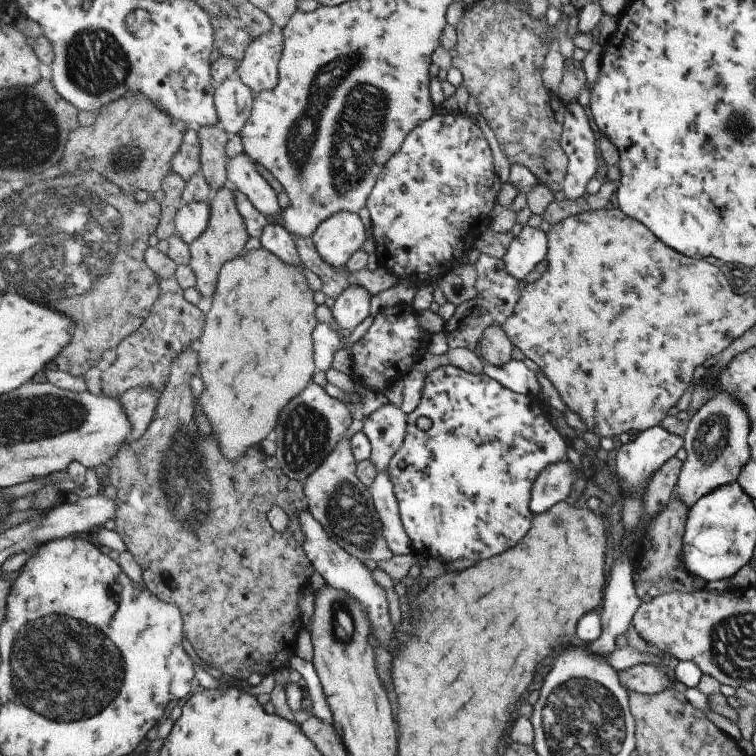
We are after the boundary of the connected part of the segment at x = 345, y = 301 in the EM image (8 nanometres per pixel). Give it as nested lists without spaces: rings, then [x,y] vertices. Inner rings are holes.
[[[355,281],[336,298],[332,314],[345,332],[353,332],[371,314],[373,293]]]

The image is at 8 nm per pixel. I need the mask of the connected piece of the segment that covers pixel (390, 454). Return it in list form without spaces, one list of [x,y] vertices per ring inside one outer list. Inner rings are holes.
[[[393,404],[382,406],[363,419],[362,431],[372,444],[371,460],[379,471],[390,466],[408,431],[408,414]]]

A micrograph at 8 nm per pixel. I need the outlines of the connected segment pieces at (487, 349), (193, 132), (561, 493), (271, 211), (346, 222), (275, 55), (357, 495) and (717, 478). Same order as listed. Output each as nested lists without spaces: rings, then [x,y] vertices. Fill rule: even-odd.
[[[491,325],[479,340],[478,353],[487,363],[503,366],[511,362],[513,341],[501,325]]]
[[[189,128],[184,134],[184,144],[172,160],[173,172],[179,173],[187,182],[201,172],[201,141],[197,128]]]
[[[561,461],[543,470],[532,488],[531,510],[541,514],[561,501],[568,501],[579,476],[578,466],[570,461]]]
[[[243,152],[228,159],[227,168],[230,186],[246,194],[255,208],[269,218],[281,216],[284,210],[281,210],[278,192],[263,178],[256,161]]]
[[[345,211],[324,220],[312,237],[319,254],[339,271],[348,268],[350,258],[363,248],[367,230],[357,213]]]
[[[274,29],[265,33],[248,46],[243,60],[239,61],[237,75],[255,94],[264,90],[275,89],[280,84],[280,60],[284,53],[284,33],[282,30]]]
[[[343,438],[336,449],[303,482],[309,499],[308,510],[324,526],[332,539],[361,562],[388,561],[394,552],[384,537],[384,524],[371,498],[371,490],[358,475],[358,462],[352,451],[352,440]]]
[[[715,392],[694,413],[685,419],[682,447],[686,457],[673,490],[673,496],[687,508],[691,508],[696,500],[714,488],[735,481],[741,467],[751,459],[747,443],[749,421],[746,411],[730,393]]]

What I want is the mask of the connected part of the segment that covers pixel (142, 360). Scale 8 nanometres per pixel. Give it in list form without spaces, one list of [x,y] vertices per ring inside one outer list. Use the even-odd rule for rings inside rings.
[[[155,245],[145,252],[145,262],[158,277],[159,298],[142,325],[117,347],[117,358],[101,373],[102,394],[119,399],[135,387],[165,388],[172,373],[173,361],[184,348],[198,345],[203,335],[206,314],[183,296],[184,288],[176,277],[177,264]]]

